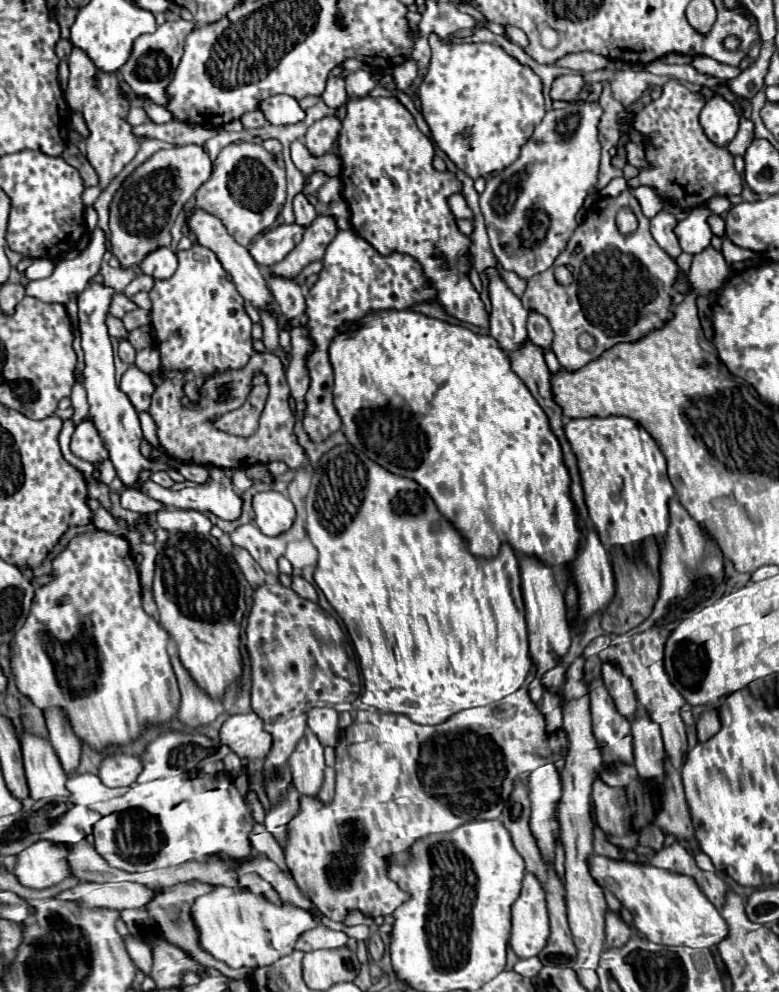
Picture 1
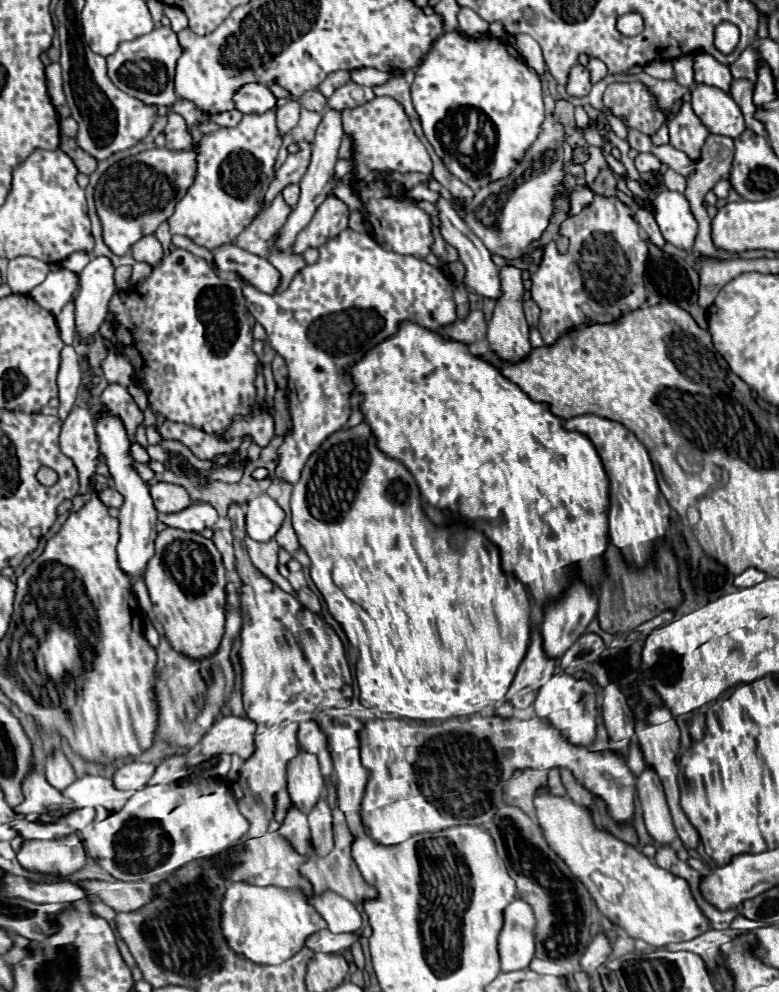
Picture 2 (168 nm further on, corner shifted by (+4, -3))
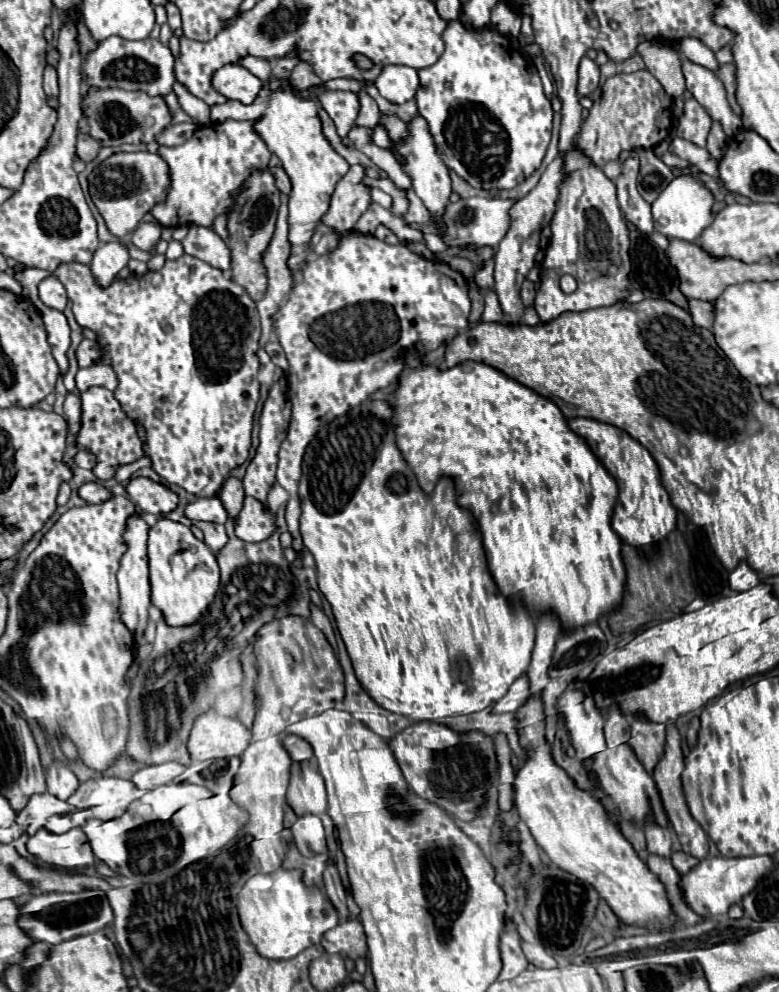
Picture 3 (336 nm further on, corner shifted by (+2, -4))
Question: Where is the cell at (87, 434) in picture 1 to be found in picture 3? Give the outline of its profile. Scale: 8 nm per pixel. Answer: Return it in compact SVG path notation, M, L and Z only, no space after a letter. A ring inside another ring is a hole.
M67 393L65 403L63 403L63 411L65 411L65 417L67 417L67 421L69 421L69 431L75 435L75 433L79 431L79 413L81 413L79 395Z

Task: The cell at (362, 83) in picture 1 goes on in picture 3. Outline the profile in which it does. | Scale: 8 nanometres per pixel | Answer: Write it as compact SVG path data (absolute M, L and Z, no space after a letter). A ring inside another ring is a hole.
M327 91L319 95L319 101L335 121L339 135L345 139L347 145L351 145L351 141L347 141L347 129L351 129L357 119L359 97L351 91Z

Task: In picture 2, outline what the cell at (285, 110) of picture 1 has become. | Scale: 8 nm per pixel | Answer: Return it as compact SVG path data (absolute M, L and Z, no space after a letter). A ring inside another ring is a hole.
M247 84L233 100L237 100L237 110L243 114L265 114L277 106L277 98L263 84Z

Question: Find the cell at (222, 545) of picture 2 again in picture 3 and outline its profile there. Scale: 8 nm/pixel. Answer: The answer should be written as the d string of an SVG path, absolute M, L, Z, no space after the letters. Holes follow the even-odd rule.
M199 521L197 527L205 533L205 543L207 543L215 553L227 543L227 533L225 533L225 527L223 527L223 525Z

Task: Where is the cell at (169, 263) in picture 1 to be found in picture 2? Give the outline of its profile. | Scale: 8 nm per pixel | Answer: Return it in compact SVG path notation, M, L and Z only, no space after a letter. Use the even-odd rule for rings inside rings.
M143 236L137 244L133 244L131 254L137 262L145 262L151 268L157 268L163 260L163 248L155 236Z

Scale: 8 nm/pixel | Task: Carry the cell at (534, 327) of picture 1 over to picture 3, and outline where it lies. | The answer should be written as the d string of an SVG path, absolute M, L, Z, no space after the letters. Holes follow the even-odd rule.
M525 279L521 285L521 301L525 307L529 307L533 305L533 299L535 299L535 285L529 279Z

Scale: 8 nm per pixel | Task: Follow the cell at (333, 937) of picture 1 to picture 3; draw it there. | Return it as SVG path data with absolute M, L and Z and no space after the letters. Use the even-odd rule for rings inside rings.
M349 919L329 929L323 935L321 945L325 947L327 953L337 953L341 957L359 959L367 955L367 935L357 919Z

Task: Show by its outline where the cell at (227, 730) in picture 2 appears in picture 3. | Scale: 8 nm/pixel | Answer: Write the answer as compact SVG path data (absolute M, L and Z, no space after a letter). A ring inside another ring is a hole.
M213 709L201 713L191 727L187 751L193 761L241 755L251 743L251 731L237 719L217 715Z

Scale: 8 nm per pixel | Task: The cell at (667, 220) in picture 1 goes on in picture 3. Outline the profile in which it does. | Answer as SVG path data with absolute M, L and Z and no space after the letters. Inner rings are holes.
M631 153L629 159L623 163L619 179L615 181L617 201L627 221L631 221L639 231L651 233L653 231L651 205L637 191L637 173L639 173L639 157L637 153Z

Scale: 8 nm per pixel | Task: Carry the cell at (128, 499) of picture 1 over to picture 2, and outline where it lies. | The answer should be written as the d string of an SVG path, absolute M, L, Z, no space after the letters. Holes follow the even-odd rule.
M107 488L103 492L99 492L99 498L105 506L115 506L115 508L121 508L123 504L123 496L115 490L115 488Z

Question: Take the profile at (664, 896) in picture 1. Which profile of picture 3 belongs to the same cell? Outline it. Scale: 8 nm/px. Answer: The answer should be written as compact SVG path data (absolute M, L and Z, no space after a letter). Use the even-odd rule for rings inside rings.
M541 615L537 621L531 663L527 667L531 695L527 703L515 711L519 745L527 759L525 765L515 773L513 805L549 861L559 869L579 877L581 881L595 885L597 893L611 905L621 923L643 925L651 931L655 931L659 923L675 925L675 915L671 913L671 905L659 877L655 877L643 865L631 843L621 835L617 825L609 821L599 799L593 793L579 789L567 771L561 769L551 757L551 745L545 739L545 711L541 693L549 683L547 669L551 663L551 649L555 649L555 641L559 637L559 621L555 621L555 615Z

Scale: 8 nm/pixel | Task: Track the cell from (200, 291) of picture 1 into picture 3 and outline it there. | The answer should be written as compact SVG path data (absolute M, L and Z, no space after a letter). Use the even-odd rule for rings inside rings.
M181 255L175 261L165 261L163 269L159 271L147 271L145 275L131 275L127 279L115 277L111 285L99 287L91 269L87 265L79 263L67 263L59 265L59 269L53 273L67 289L69 299L73 301L73 313L75 319L81 327L89 327L91 331L97 333L97 345L103 351L103 355L97 359L97 363L113 367L117 375L117 387L113 391L113 397L119 401L121 409L133 423L141 423L145 429L145 441L143 441L143 451L151 459L153 471L163 477L165 481L183 487L187 493L193 493L197 497L205 495L217 495L223 481L229 477L229 471L241 465L249 457L249 447L251 447L251 425L253 425L253 415L255 407L259 401L259 383L257 383L257 371L259 371L259 359L257 359L257 341L261 335L259 329L259 313L255 309L255 301L247 295L247 291L241 285L235 285L227 273L221 269L215 269L195 257Z

